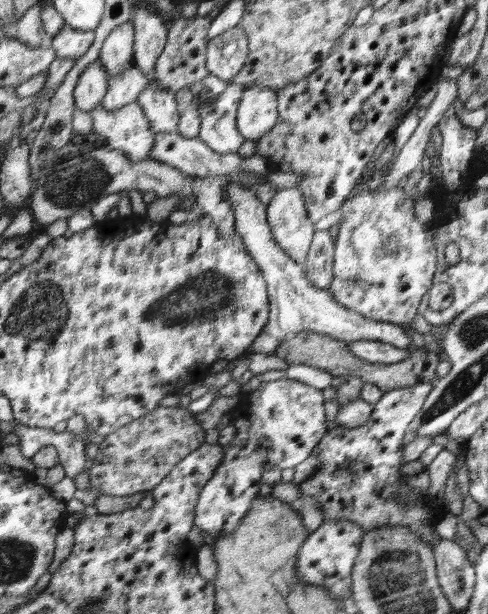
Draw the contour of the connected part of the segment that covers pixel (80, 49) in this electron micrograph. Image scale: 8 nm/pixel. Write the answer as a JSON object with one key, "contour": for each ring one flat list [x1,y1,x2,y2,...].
{"contour":[[66,24,59,37,55,37,53,47,61,58,79,58,80,60,92,49,96,37,95,30,81,31]]}

